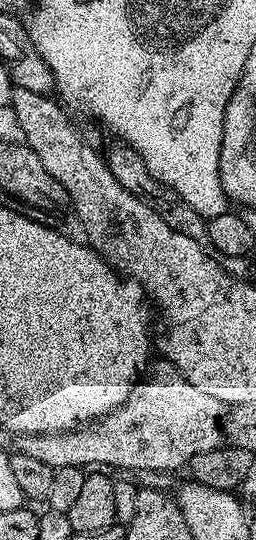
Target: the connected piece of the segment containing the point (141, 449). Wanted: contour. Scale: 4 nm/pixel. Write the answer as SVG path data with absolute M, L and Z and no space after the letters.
M162 360L162 363L149 371L150 379L139 381L136 389L128 396L128 400L123 406L118 406L111 414L107 414L105 418L99 418L89 424L83 425L77 430L67 430L65 434L28 434L17 439L17 449L28 456L36 456L36 460L44 460L44 464L52 467L59 466L80 466L86 464L101 463L106 464L114 470L122 470L118 472L130 472L126 470L178 470L189 467L192 456L200 456L200 452L212 452L217 446L223 445L224 442L224 404L220 400L215 400L212 396L208 396L200 388L196 388L193 384L188 384L185 376L178 371L171 362Z

